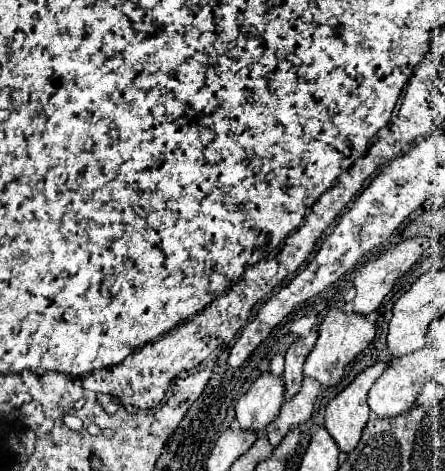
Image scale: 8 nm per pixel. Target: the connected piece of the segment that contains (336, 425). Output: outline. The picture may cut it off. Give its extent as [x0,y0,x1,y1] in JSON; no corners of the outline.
[325,363,387,453]

